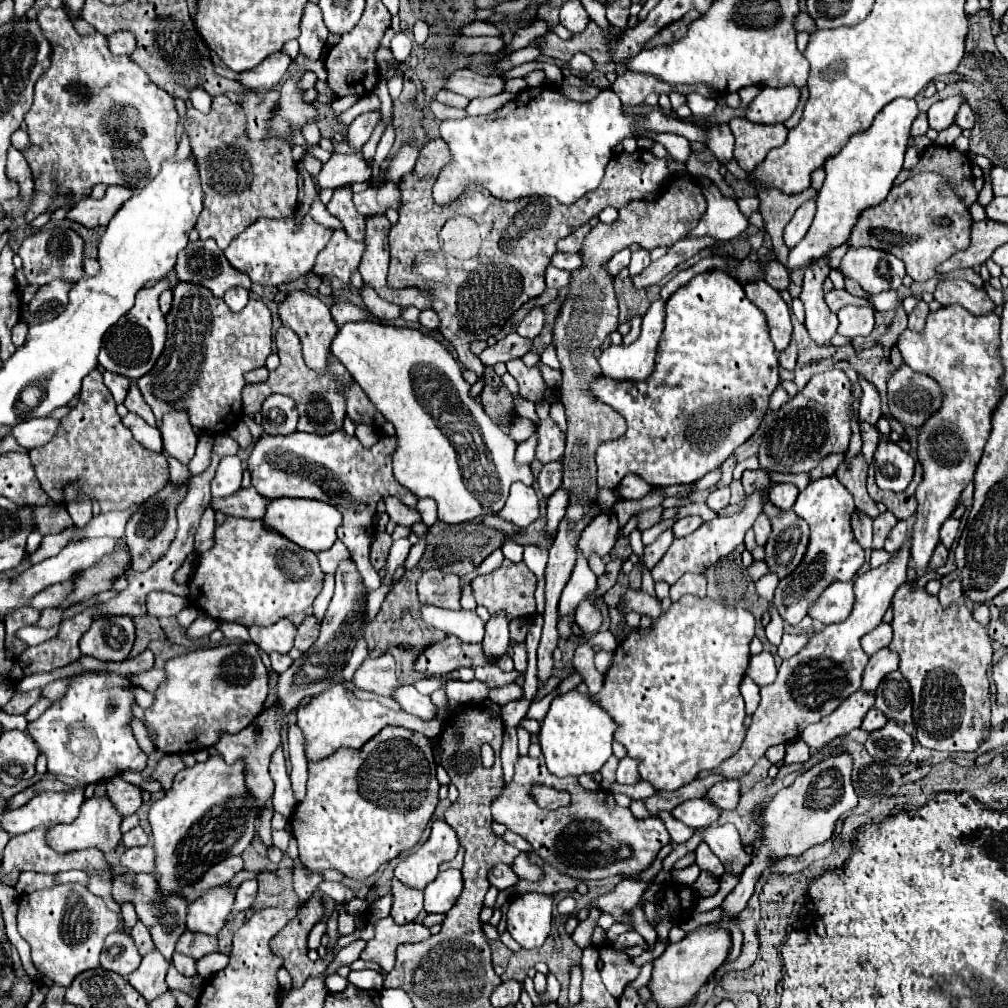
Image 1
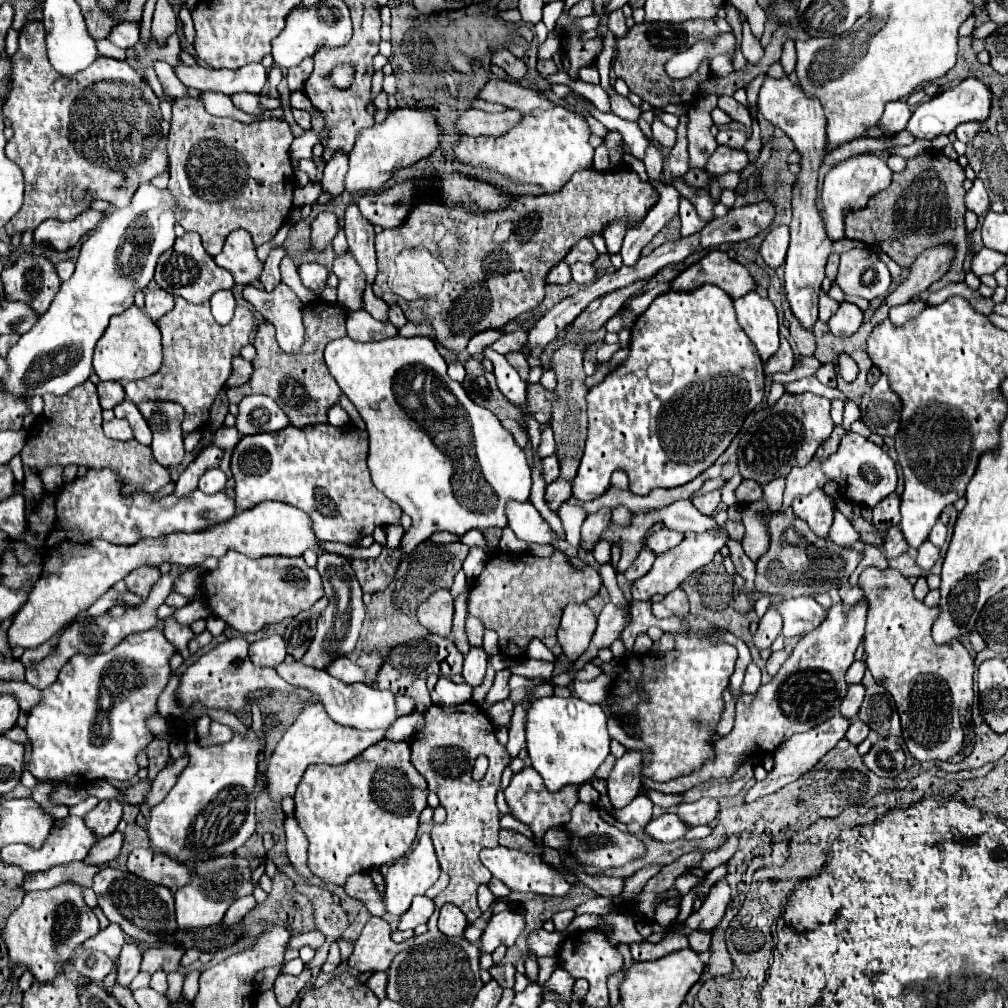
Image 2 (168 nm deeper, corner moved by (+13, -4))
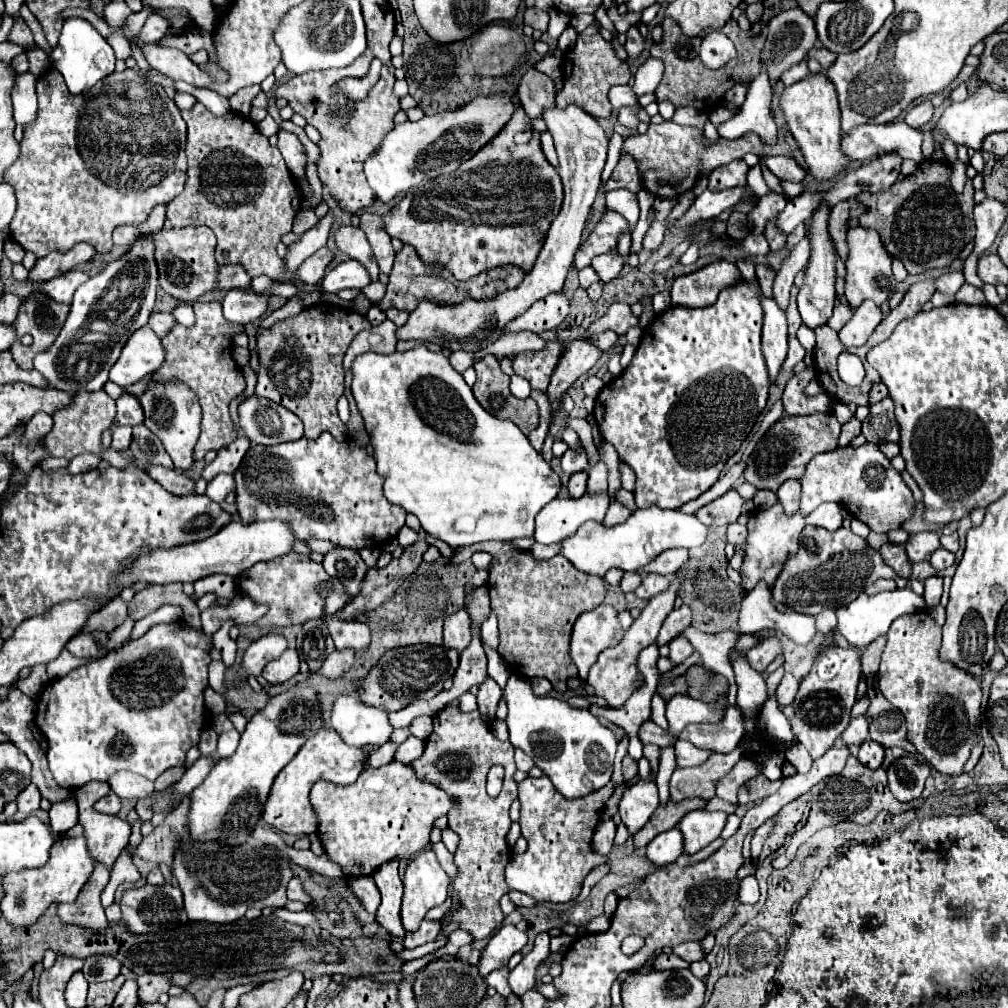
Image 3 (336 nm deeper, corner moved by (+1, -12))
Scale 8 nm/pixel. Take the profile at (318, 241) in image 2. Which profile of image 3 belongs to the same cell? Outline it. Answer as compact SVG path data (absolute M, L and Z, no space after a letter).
M323 246L323 248L319 248L313 256L309 256L301 266L299 266L299 276L301 276L301 280L303 282L307 282L307 284L319 284L319 280L323 278L323 274L325 274L325 268L327 268L327 264L333 260L333 252L327 248L327 246Z

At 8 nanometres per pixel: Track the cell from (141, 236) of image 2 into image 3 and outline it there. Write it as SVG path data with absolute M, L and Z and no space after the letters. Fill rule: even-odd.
M137 234L131 250L111 260L103 270L91 276L75 290L69 316L57 336L57 340L33 360L37 372L43 374L49 388L63 392L77 390L101 390L107 382L111 366L117 362L127 338L147 324L155 304L159 270L155 260L155 242L151 234ZM91 332L105 332L109 338L91 338Z

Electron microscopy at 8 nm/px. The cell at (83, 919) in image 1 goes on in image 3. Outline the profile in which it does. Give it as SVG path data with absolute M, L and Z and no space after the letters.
M97 862L95 870L91 874L91 878L87 880L85 888L81 888L79 896L75 902L71 904L59 904L57 906L57 916L61 918L61 922L65 924L73 924L73 926L83 926L95 932L101 932L109 926L103 906L101 906L101 892L107 886L111 876L111 868Z

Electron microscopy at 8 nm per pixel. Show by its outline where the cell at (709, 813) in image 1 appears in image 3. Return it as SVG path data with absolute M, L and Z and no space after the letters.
M671 828L667 832L661 832L645 848L645 856L657 866L671 864L681 854L683 854L683 834L679 828Z

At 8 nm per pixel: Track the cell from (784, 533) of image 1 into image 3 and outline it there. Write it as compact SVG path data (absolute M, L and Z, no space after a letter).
M807 526L801 532L801 548L789 556L773 584L773 600L801 614L819 614L825 608L841 608L841 604L849 604L849 600L855 600L865 586L877 578L893 578L899 588L909 584L883 562L877 550L871 550L867 542L851 530L839 528L829 532L819 526Z

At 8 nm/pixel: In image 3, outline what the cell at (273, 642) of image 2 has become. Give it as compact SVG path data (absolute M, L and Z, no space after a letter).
M287 648L277 660L271 660L263 668L263 678L271 684L277 684L277 682L287 682L297 672L299 672L299 656L295 650Z

